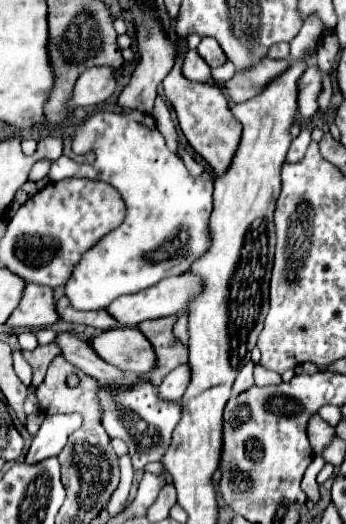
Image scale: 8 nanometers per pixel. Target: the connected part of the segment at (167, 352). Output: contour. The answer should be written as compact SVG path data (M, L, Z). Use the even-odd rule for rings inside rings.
M168 316L158 320L146 320L138 326L138 330L152 342L156 350L156 358L158 358L156 368L148 376L142 376L150 380L154 386L158 386L168 372L172 372L176 366L188 360L188 356L182 356L182 342L174 336L176 320L178 316Z

